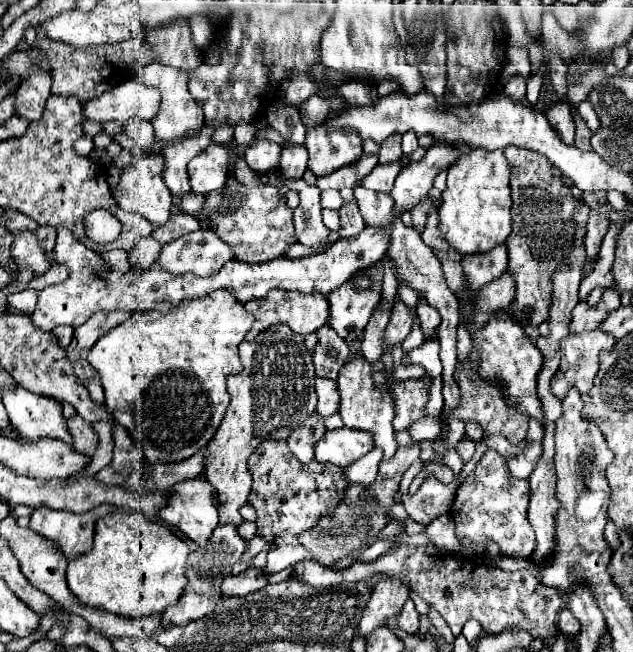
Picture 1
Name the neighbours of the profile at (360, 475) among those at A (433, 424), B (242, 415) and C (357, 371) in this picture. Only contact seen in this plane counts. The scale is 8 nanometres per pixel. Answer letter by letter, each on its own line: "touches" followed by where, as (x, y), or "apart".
A: apart
B: apart
C: touches (381, 449)

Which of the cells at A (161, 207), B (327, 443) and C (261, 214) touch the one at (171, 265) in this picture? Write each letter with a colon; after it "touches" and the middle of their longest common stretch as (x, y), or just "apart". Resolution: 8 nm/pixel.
A: apart
B: apart
C: touches (221, 240)

